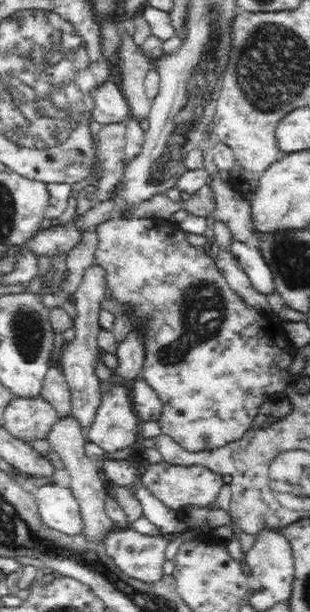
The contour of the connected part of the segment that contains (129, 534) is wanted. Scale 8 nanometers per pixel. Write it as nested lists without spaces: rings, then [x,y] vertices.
[[[132,528],[115,530],[104,540],[106,554],[128,576],[143,582],[157,581],[163,575],[165,550],[173,535],[149,536]]]

